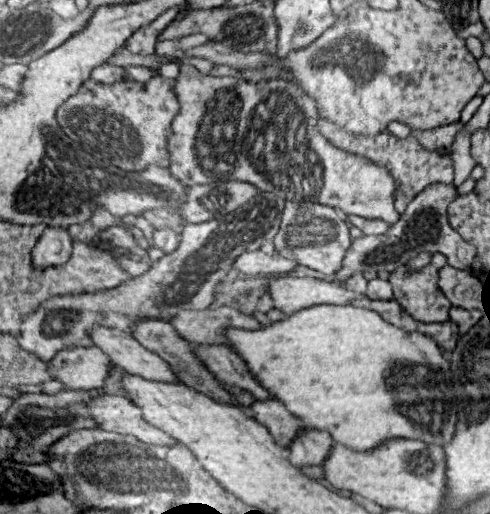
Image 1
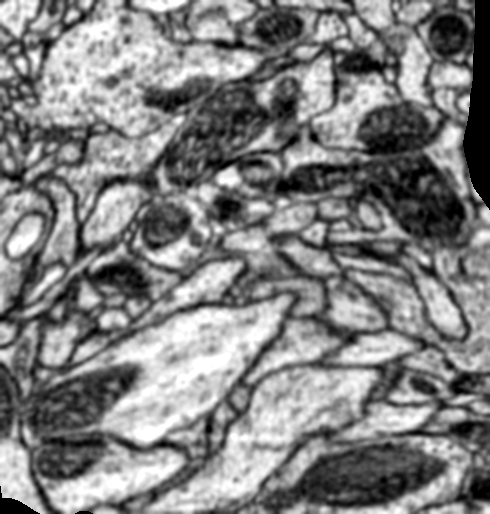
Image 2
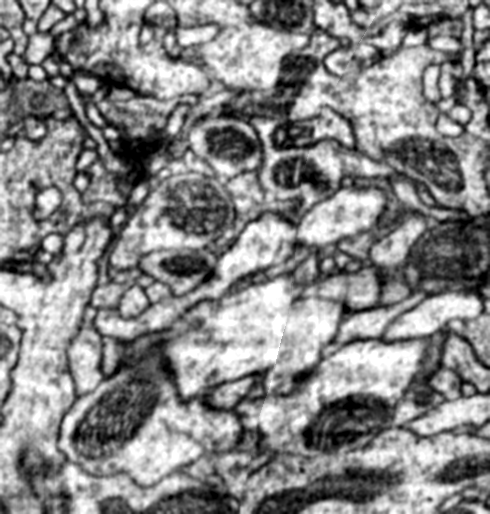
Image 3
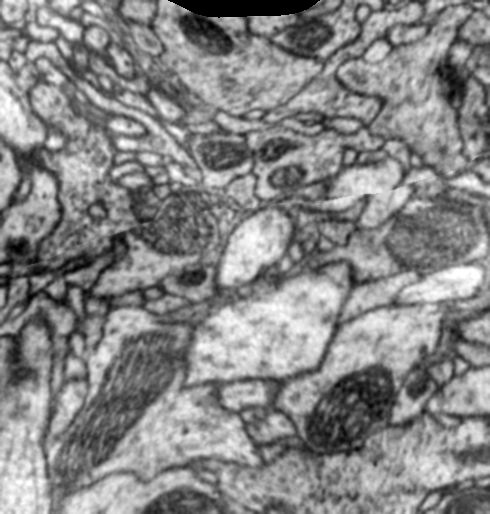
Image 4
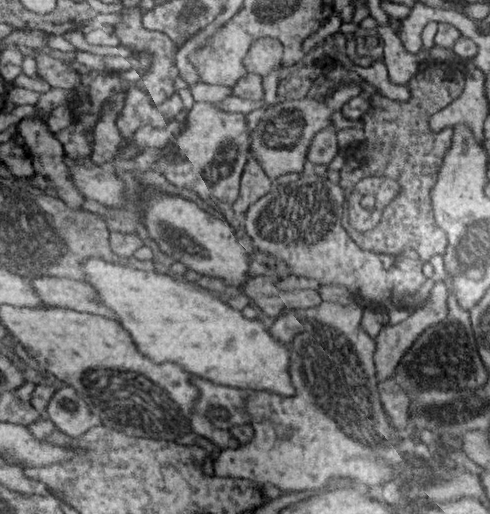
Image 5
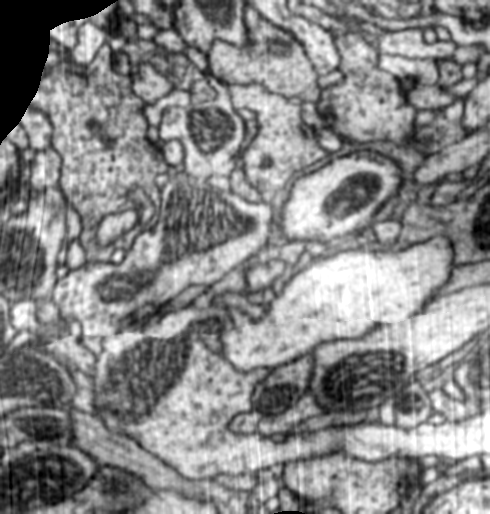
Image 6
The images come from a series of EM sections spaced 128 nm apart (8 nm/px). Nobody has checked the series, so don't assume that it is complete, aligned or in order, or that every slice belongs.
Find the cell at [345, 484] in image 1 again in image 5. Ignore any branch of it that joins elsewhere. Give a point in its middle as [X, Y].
[340, 424]

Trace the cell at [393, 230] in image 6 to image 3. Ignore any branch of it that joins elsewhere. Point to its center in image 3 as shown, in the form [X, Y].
[357, 246]

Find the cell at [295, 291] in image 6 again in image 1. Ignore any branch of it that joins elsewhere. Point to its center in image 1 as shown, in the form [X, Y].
[343, 366]

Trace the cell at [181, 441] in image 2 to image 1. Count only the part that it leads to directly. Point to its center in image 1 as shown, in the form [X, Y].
[310, 448]

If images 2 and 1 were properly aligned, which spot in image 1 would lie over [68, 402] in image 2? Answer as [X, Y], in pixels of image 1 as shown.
[408, 379]

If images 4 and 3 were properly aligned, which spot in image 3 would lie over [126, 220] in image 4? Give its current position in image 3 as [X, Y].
[110, 205]

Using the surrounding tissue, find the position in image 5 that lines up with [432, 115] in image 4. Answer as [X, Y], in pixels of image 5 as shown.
[72, 136]

